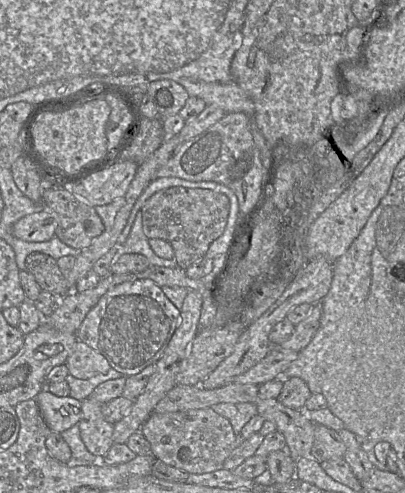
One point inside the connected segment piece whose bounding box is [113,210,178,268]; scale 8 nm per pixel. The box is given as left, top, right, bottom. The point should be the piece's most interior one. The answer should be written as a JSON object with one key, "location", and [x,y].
{"location":[137,242]}

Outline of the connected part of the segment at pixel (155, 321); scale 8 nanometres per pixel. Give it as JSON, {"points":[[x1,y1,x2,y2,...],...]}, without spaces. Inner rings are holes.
{"points":[[137,279,121,283,107,293,88,312,76,335,78,340,88,344,101,353,109,362,111,368,122,373,124,376,132,376,141,372,151,364,155,364,162,356,169,344,180,321,180,309,167,298,151,279]]}

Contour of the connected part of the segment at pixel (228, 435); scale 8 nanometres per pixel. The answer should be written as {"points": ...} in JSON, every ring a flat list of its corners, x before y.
{"points":[[211,407,167,413,152,413,139,430,150,443,151,454,165,464,189,474,203,474,223,469,223,464,236,448,237,434,230,420,216,413]]}

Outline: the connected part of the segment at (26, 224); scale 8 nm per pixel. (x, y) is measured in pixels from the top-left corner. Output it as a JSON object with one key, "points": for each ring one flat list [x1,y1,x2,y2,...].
{"points":[[46,208,18,220,12,227,12,234,28,242,44,242,56,236,56,214]]}

